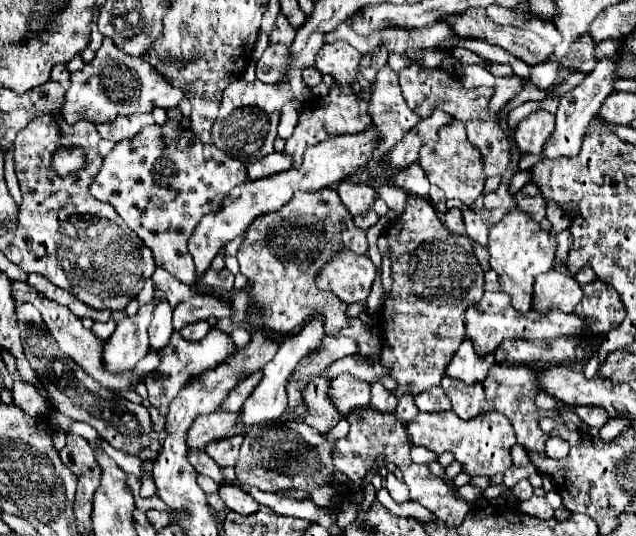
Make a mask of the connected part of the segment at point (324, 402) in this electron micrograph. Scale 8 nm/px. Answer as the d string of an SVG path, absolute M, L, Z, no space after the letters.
M319 378L303 390L303 398L307 404L307 414L303 416L303 422L323 434L327 434L343 418L341 412L333 406L333 402L329 402L327 388L329 378Z

